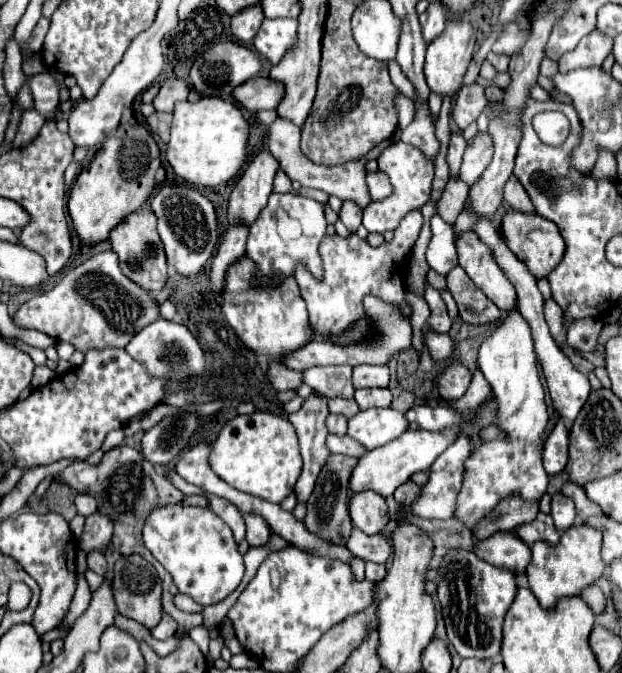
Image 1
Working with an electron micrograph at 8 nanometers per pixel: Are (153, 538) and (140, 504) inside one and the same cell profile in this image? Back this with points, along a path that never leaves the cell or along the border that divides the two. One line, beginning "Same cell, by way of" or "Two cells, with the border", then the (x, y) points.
Two cells, with the border (178, 593), (172, 575), (146, 548), (142, 530), (149, 513), (152, 513), (152, 510), (157, 505), (183, 503)

